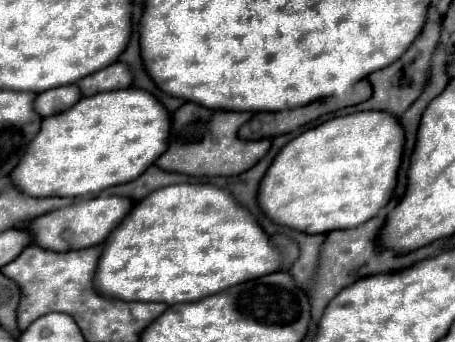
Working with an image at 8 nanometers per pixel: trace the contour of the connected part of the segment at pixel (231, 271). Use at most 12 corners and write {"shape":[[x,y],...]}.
{"shape":[[164,186],[108,234],[94,288],[196,302],[280,270],[232,194]]}

